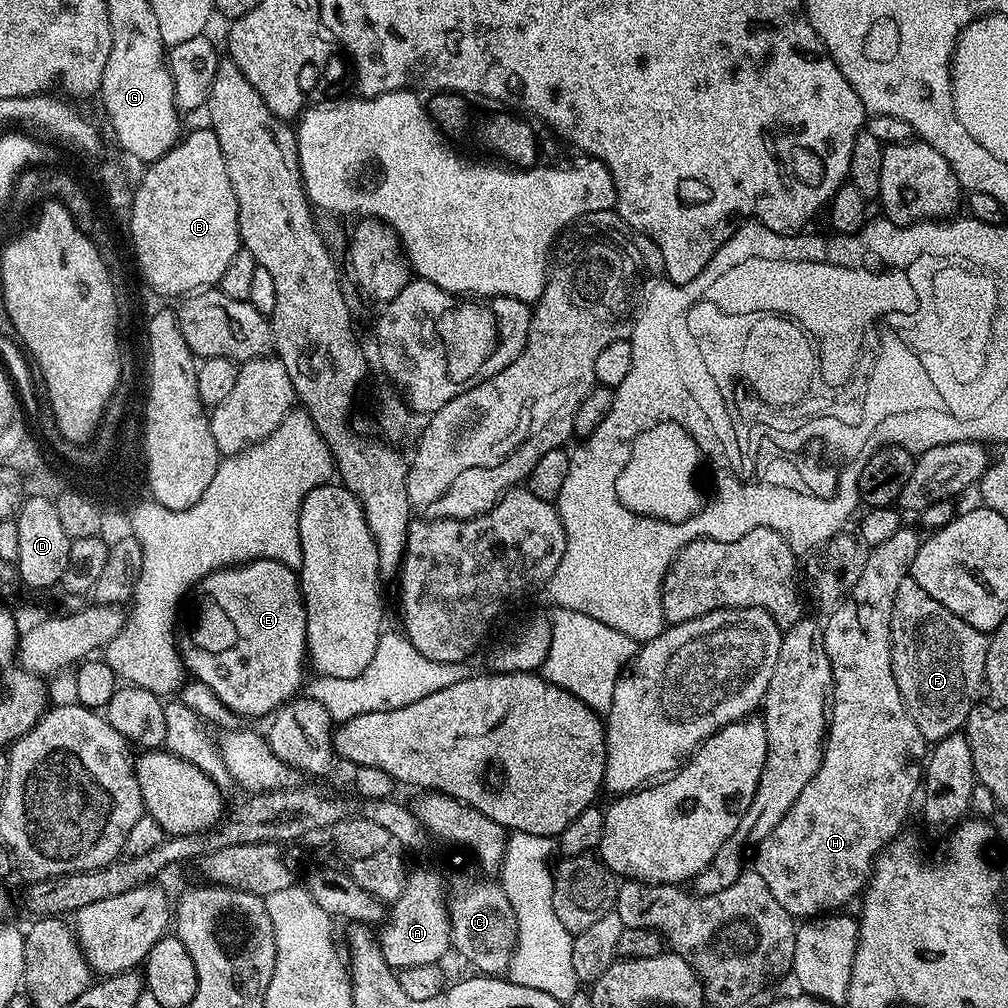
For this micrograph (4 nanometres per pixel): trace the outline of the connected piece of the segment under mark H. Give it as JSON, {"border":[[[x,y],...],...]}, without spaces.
{"border":[[[902,526],[898,530],[898,534],[892,535],[886,542],[882,542],[882,546],[871,549],[869,558],[866,559],[866,566],[863,567],[862,576],[858,578],[844,600],[832,609],[827,617],[829,618],[828,624],[826,620],[823,625],[824,649],[830,658],[830,666],[834,673],[834,703],[830,708],[830,723],[826,733],[822,766],[818,770],[818,774],[814,774],[814,778],[810,778],[810,782],[806,782],[806,790],[802,790],[802,794],[798,794],[794,806],[790,806],[790,810],[786,810],[782,822],[778,822],[778,826],[774,826],[774,830],[770,830],[770,834],[766,834],[764,841],[754,850],[754,860],[756,856],[754,871],[762,874],[766,886],[770,886],[770,894],[774,894],[774,899],[781,904],[782,910],[786,910],[794,918],[813,918],[821,914],[832,914],[843,909],[840,907],[843,904],[850,903],[855,896],[857,899],[863,893],[871,877],[877,856],[885,846],[901,835],[902,829],[900,827],[903,826],[904,819],[908,816],[908,807],[911,806],[912,799],[915,796],[917,799],[918,793],[921,791],[922,769],[926,763],[926,741],[924,735],[918,730],[918,726],[914,726],[908,708],[904,705],[904,699],[900,697],[900,691],[892,673],[892,603],[894,602],[894,590],[898,590],[898,582],[902,582],[909,575],[914,562],[914,554],[918,554],[920,549],[921,539],[921,533],[916,533],[914,529],[908,528],[908,526]]]}

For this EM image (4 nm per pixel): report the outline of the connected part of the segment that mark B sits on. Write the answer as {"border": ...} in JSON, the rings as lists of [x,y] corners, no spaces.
{"border":[[[211,127],[196,128],[192,133],[185,135],[183,139],[176,143],[162,158],[151,161],[144,172],[144,177],[140,180],[140,185],[135,185],[130,196],[130,215],[126,221],[128,232],[132,235],[132,248],[136,251],[136,264],[140,267],[140,272],[144,275],[144,280],[160,296],[183,297],[197,290],[203,290],[219,285],[222,273],[226,266],[230,266],[230,261],[234,258],[236,251],[242,247],[240,242],[240,227],[238,226],[238,198],[234,198],[234,186],[230,186],[230,174],[226,174],[226,158],[222,158],[222,146],[218,146],[218,138]]]}

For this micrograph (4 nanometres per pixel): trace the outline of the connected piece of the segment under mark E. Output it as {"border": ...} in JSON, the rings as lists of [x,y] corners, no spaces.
{"border":[[[250,560],[246,564],[219,568],[202,577],[196,583],[195,596],[192,617],[178,636],[180,659],[185,669],[191,675],[193,672],[230,711],[240,716],[271,717],[306,684],[307,614],[299,575],[277,560]]]}

